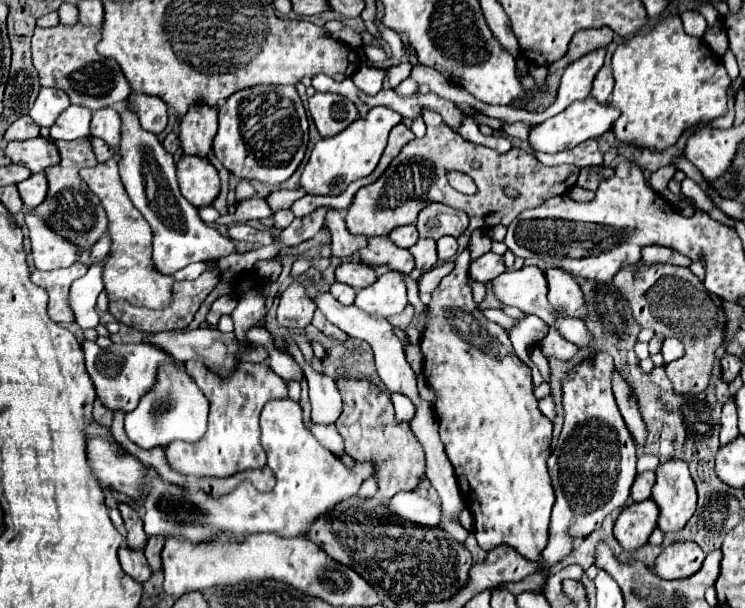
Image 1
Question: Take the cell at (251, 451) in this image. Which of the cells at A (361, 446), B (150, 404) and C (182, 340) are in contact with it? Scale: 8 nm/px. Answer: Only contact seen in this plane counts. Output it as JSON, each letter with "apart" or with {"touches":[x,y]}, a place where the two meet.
{"A":"apart","B":{"touches":[207,413]},"C":{"touches":[211,369]}}

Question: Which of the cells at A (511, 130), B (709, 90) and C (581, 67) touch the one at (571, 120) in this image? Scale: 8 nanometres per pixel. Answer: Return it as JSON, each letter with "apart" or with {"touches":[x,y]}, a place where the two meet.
{"A":{"touches":[528,134]},"B":{"touches":[619,113]},"C":{"touches":[567,107]}}

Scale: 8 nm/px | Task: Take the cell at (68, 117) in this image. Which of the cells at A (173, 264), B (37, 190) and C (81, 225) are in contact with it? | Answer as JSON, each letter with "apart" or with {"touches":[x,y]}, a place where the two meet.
{"A":"apart","B":"apart","C":{"touches":[72,139]}}

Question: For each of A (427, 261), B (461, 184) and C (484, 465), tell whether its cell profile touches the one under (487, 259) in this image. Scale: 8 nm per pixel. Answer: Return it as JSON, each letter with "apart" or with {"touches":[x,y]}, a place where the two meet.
{"A":"apart","B":"apart","C":{"touches":[468,269]}}

